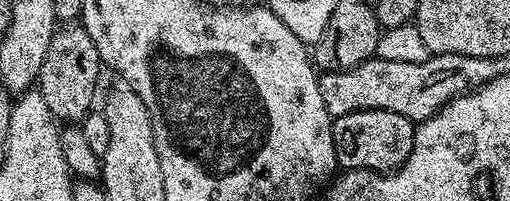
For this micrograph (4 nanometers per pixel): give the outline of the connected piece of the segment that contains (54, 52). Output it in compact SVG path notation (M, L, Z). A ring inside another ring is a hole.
M61 25L54 30L51 45L47 45L35 87L41 92L43 101L47 101L47 109L51 109L54 119L65 125L77 125L94 110L93 94L97 91L101 71L103 64L99 49L95 49L95 41L91 41L84 27Z

